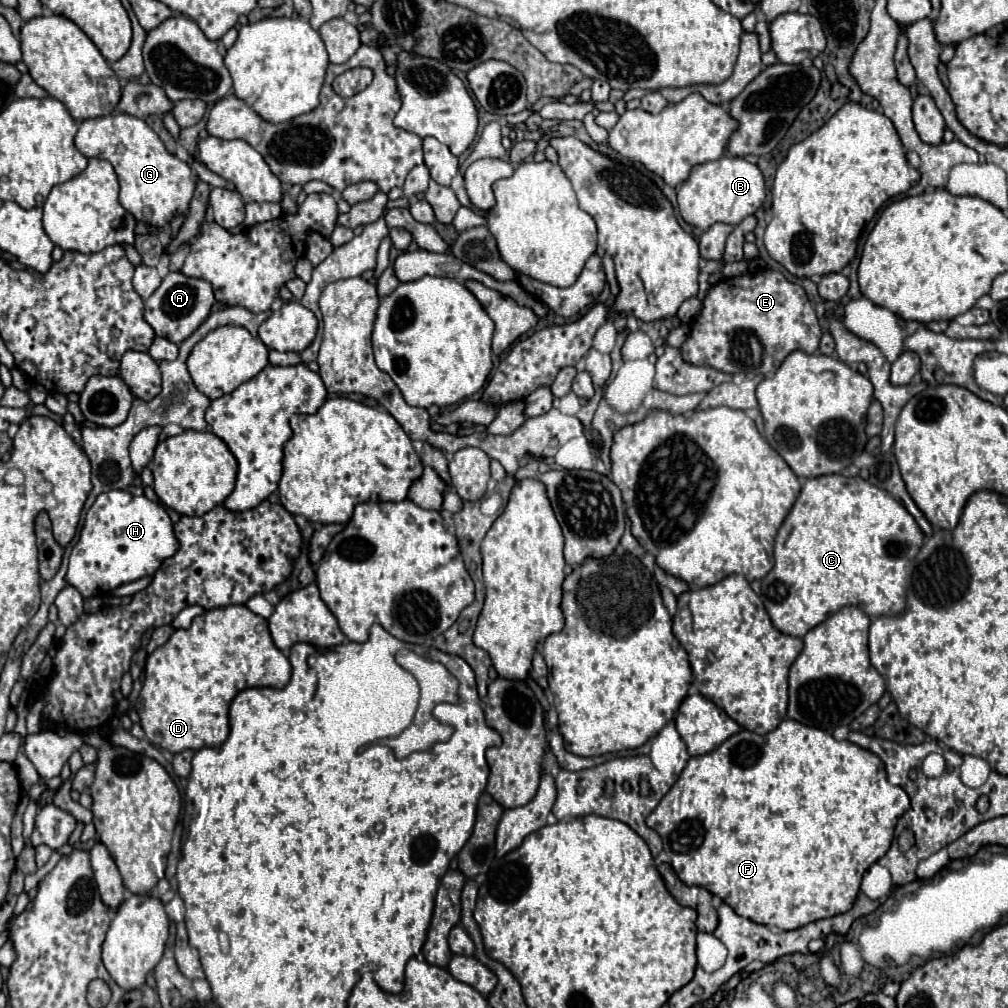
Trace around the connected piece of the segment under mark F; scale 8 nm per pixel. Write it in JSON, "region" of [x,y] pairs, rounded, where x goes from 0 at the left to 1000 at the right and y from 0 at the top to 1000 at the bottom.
{"region":[[[781,712],[759,730],[753,730],[743,724],[735,724],[729,730],[721,732],[707,746],[684,752],[674,774],[666,780],[666,784],[654,796],[654,800],[642,810],[642,819],[648,821],[656,829],[658,843],[666,851],[666,859],[678,877],[701,881],[705,887],[713,889],[721,899],[725,899],[733,909],[739,909],[745,915],[771,921],[771,923],[791,923],[795,919],[801,919],[803,915],[832,909],[844,903],[852,887],[852,879],[854,879],[854,871],[858,863],[878,849],[878,845],[882,843],[886,835],[888,817],[900,802],[902,802],[902,790],[898,788],[896,782],[882,780],[876,756],[866,746],[856,744],[850,738],[844,738],[840,734],[832,736],[824,728],[813,722],[805,722],[805,720],[799,720]]]}

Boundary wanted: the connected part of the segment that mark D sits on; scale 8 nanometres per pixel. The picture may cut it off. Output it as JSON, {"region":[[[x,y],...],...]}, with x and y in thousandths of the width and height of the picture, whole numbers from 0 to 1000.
{"region":[[[241,599],[205,605],[195,611],[188,623],[174,625],[170,633],[152,645],[144,657],[144,675],[134,704],[140,712],[140,722],[150,738],[168,744],[170,748],[182,744],[199,744],[201,740],[217,742],[227,730],[227,698],[235,687],[253,681],[281,683],[289,673],[289,659],[285,651],[271,639],[265,615],[251,609]]]}

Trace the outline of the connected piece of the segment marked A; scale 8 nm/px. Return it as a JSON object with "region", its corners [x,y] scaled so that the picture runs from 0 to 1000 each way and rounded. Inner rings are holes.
{"region":[[[168,270],[162,276],[160,284],[144,298],[144,317],[154,327],[156,333],[178,341],[199,323],[199,319],[207,313],[211,302],[213,302],[211,286],[203,278],[188,276],[180,270]]]}

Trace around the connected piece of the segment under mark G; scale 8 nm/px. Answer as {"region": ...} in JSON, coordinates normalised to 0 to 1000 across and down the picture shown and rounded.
{"region":[[[106,113],[86,117],[74,135],[76,149],[86,157],[102,157],[112,163],[118,177],[118,200],[136,218],[162,226],[174,212],[184,212],[193,188],[189,165],[168,153],[158,135],[138,117],[128,113]]]}

